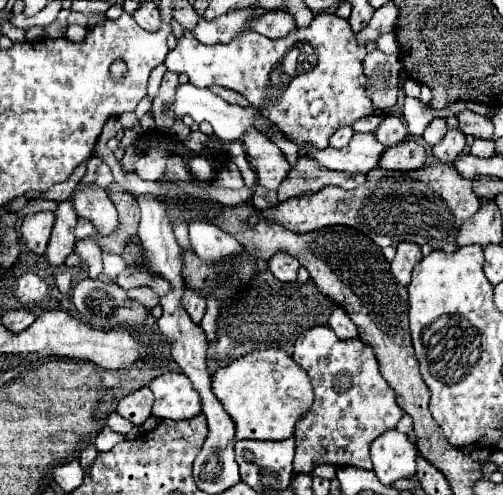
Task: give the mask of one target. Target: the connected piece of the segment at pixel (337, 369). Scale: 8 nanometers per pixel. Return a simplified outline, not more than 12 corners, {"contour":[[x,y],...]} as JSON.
{"contour":[[329,326],[295,340],[315,400],[293,470],[371,470],[403,416],[375,352]]}

